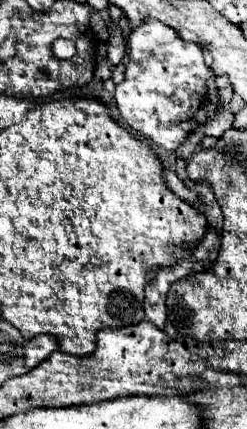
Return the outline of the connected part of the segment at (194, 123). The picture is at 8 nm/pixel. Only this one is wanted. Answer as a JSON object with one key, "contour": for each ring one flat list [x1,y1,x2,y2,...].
{"contour":[[147,19,143,25,133,29,127,43,129,43,129,63,125,71,125,81,119,83,113,93,113,103,119,109,119,119,129,129,141,133,157,147,165,151,175,151,191,133,195,133,201,125,207,123,209,117,213,117,219,111,221,101,215,85,215,75,205,65,199,45,179,39,177,33,173,33,173,29,169,29,157,19]]}

